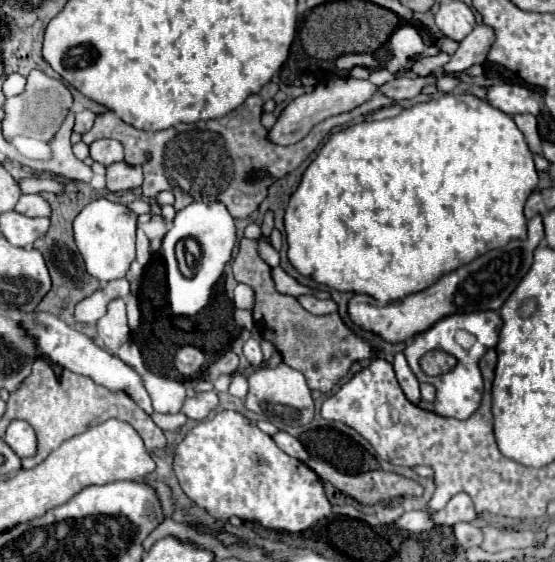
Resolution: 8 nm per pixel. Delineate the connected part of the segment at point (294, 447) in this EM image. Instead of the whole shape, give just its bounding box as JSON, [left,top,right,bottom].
[272,431,308,461]

